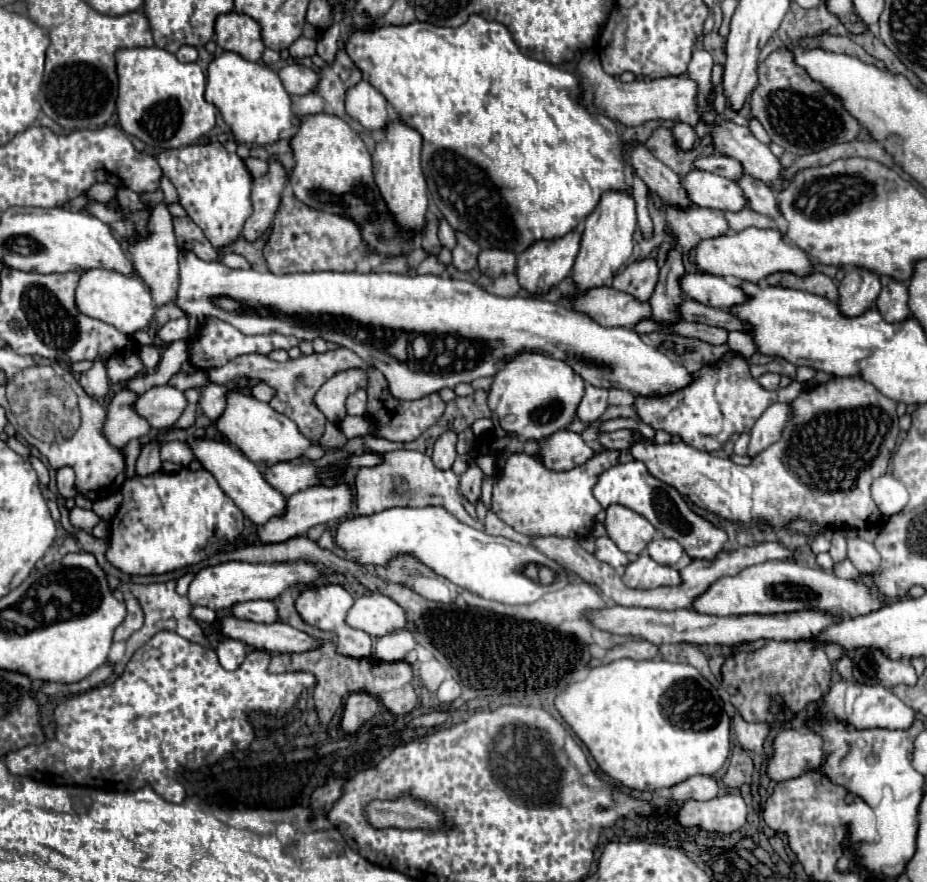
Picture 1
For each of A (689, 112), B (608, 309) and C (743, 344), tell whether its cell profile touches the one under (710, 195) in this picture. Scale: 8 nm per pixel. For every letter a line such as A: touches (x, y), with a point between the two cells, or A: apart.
A: apart
B: apart
C: apart

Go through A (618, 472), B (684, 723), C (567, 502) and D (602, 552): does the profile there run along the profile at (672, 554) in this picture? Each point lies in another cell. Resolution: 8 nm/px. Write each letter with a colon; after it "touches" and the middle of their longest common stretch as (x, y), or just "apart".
A: touches (674, 539)
B: apart
C: apart
D: apart

